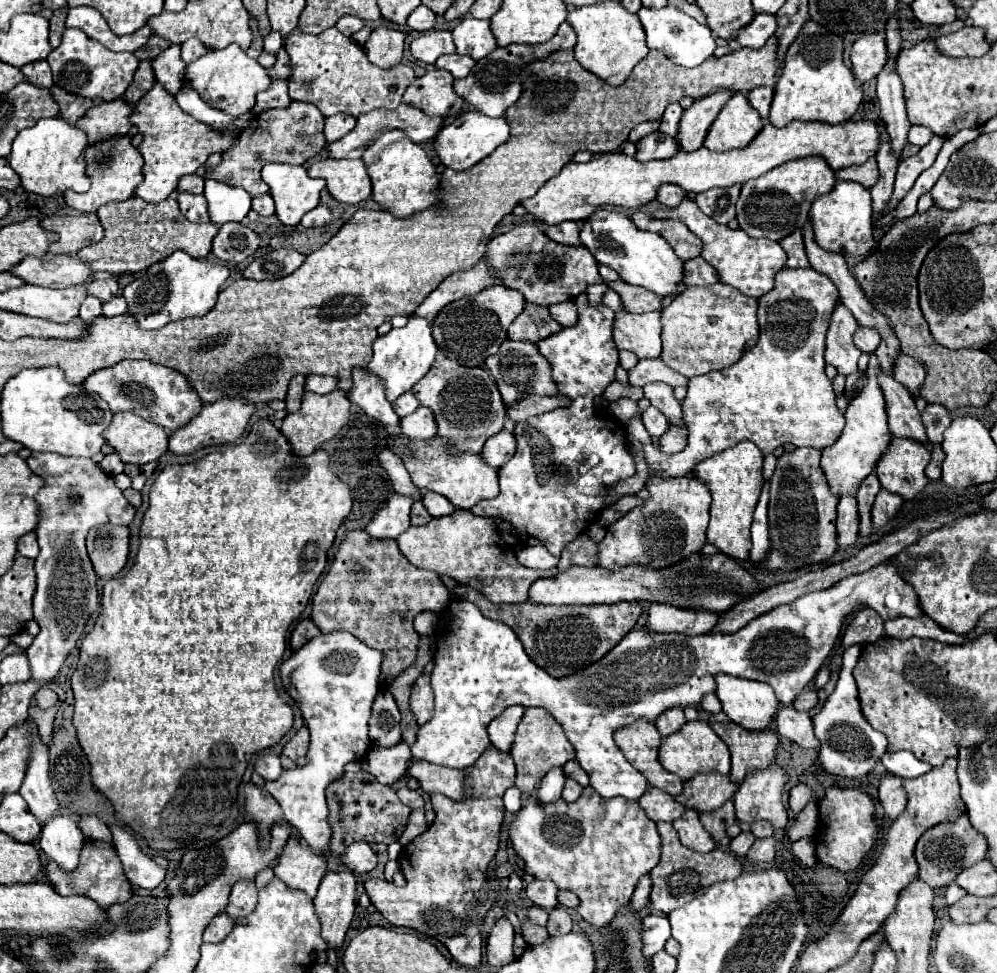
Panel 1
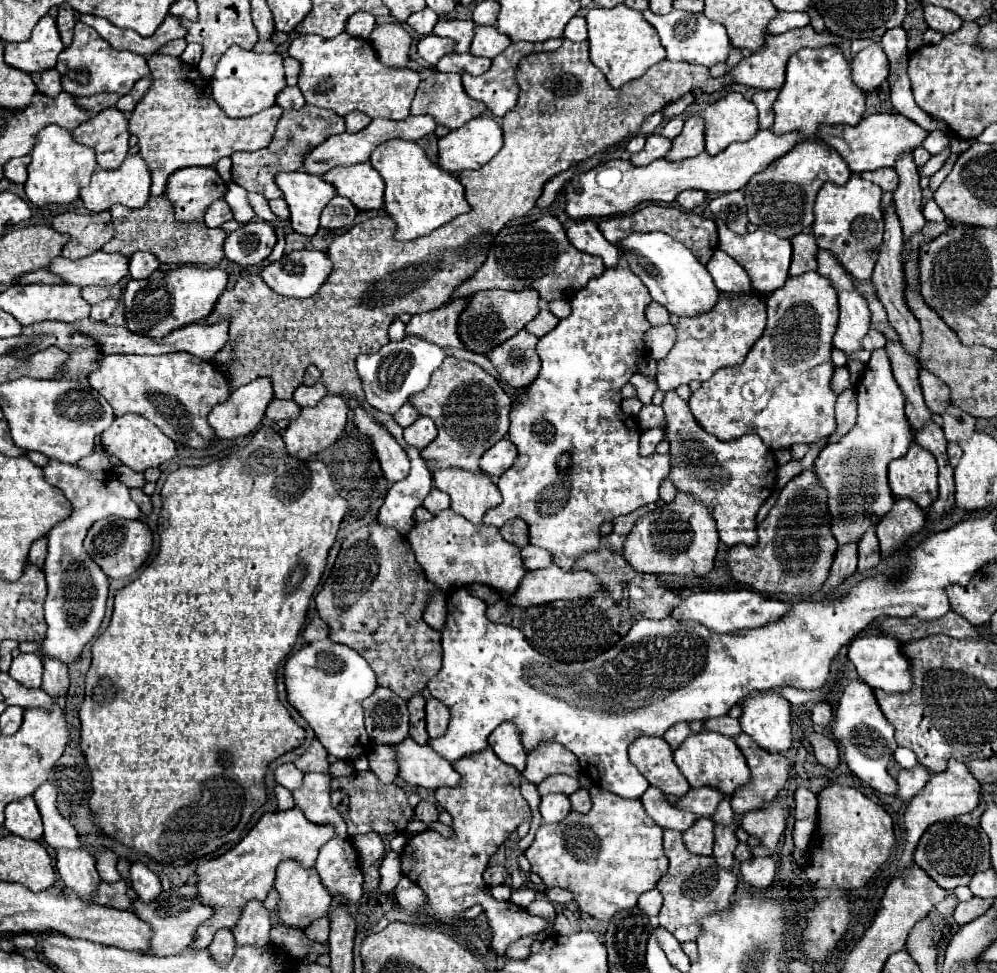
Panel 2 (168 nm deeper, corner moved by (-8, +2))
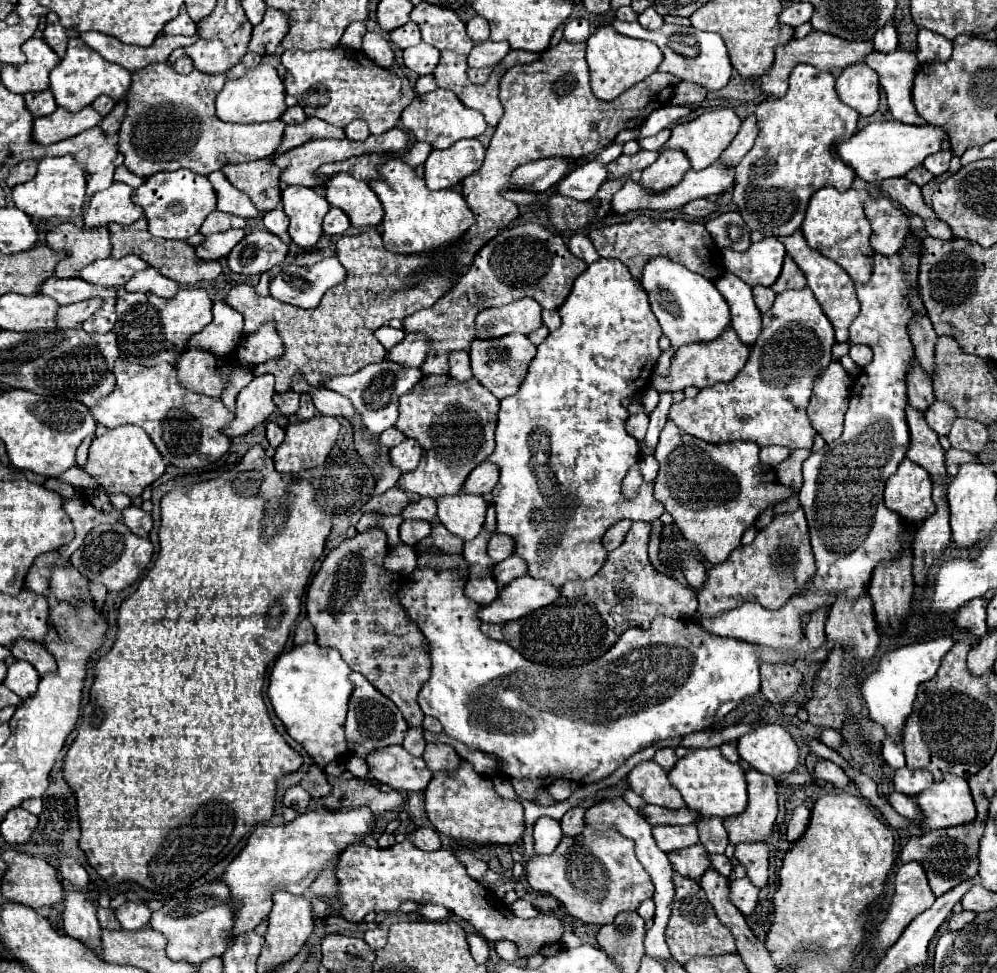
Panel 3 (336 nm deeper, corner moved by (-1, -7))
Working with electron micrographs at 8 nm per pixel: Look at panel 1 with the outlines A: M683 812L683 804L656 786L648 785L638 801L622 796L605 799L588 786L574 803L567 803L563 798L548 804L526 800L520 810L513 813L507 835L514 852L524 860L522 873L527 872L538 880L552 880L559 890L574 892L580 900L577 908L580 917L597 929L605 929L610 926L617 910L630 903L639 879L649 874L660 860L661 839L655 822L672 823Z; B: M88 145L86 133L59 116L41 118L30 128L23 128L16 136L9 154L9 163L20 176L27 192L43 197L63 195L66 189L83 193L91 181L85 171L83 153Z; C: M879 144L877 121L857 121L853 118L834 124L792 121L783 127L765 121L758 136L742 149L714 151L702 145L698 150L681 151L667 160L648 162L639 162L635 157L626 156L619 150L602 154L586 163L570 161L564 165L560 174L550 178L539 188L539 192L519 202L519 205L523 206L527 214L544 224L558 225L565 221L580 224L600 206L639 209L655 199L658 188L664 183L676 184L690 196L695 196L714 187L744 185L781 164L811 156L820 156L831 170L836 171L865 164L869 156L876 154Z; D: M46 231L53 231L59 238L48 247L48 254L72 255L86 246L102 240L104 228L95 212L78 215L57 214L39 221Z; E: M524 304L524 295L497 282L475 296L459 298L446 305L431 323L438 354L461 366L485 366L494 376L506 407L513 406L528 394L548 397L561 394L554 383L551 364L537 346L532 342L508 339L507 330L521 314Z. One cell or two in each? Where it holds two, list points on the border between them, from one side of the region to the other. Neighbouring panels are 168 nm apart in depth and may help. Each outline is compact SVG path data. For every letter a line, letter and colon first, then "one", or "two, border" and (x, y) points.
A: two, border (637, 801), (642, 810), (654, 822)
B: one
C: one
D: one
E: two, border (507, 339), (495, 353), (484, 361), (484, 365)

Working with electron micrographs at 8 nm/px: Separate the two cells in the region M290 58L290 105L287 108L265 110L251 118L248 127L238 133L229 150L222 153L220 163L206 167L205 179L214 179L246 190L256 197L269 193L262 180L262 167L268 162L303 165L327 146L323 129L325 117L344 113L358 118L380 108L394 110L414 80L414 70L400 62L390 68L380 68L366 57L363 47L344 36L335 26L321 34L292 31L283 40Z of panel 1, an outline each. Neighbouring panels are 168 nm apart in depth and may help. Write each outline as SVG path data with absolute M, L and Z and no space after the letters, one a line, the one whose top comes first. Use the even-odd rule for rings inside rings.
M335 26L321 34L292 31L283 40L290 58L289 95L291 101L309 102L325 117L344 113L358 118L380 108L394 110L414 80L414 70L400 62L390 68L380 68L366 57L363 47L344 36Z
M290 101L287 108L265 110L251 118L248 127L238 133L229 150L222 153L220 163L206 167L205 179L214 179L246 190L256 197L269 193L262 180L262 167L268 162L303 165L327 146L323 129L325 116L309 102Z

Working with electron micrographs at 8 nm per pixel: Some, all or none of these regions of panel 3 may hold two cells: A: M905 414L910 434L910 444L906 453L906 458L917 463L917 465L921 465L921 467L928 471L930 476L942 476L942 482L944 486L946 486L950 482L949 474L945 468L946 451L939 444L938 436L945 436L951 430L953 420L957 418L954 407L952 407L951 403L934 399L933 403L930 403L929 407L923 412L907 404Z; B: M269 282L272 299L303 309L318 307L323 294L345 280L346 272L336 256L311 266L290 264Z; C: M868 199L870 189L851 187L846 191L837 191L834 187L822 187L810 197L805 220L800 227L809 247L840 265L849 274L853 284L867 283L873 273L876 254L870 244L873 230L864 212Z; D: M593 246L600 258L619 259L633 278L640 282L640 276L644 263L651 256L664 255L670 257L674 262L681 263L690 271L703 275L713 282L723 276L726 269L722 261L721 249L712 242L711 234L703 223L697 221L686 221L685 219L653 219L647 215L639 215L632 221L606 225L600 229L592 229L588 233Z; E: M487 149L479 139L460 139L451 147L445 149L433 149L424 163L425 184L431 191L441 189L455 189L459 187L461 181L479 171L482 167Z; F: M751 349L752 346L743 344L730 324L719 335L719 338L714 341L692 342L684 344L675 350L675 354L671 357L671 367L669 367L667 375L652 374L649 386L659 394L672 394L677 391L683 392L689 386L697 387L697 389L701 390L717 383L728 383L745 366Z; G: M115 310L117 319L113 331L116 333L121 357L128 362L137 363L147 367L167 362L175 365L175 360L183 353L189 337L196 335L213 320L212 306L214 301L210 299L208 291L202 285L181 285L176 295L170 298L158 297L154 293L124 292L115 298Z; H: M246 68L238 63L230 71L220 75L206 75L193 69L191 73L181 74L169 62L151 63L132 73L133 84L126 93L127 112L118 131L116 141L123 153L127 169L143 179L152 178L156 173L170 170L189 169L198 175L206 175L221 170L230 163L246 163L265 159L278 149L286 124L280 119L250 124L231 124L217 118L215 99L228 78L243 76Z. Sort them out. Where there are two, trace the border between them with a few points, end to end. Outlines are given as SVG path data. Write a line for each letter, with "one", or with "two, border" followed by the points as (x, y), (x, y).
A: two, border (922, 412), (924, 420), (937, 436)
B: one
C: one
D: one
E: one
F: one
G: one
H: one

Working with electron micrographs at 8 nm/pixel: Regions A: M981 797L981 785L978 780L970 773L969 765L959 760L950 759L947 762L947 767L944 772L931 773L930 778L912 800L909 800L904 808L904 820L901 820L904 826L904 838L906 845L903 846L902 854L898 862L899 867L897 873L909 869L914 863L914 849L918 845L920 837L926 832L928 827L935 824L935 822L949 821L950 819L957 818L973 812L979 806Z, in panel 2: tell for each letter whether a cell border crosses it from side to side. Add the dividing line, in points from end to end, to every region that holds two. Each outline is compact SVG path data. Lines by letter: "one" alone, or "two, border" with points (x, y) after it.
A: one

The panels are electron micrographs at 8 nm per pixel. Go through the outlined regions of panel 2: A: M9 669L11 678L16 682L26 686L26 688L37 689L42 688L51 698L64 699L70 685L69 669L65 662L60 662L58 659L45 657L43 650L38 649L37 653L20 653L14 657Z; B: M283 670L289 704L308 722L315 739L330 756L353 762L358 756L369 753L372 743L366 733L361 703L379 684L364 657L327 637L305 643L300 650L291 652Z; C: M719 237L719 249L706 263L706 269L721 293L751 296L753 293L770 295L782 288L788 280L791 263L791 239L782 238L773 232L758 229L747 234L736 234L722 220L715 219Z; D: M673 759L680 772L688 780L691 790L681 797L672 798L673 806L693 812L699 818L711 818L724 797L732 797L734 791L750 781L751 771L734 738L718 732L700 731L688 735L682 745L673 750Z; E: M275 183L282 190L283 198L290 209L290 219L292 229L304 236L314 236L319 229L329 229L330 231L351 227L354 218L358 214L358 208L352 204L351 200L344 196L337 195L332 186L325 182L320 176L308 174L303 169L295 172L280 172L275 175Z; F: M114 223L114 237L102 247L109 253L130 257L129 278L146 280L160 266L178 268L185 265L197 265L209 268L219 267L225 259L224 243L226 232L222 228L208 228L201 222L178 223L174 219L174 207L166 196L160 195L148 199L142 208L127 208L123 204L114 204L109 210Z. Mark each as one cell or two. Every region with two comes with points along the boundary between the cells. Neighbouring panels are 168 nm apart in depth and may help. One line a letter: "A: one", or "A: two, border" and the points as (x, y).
A: two, border (37, 652), (43, 664), (41, 687)
B: one
C: two, border (719, 249), (725, 251), (741, 266), (749, 277), (755, 292)
D: two, border (691, 788), (702, 786), (715, 787), (724, 796)
E: two, border (336, 194), (321, 210), (319, 217), (319, 226), (321, 228)
F: two, border (130, 257), (139, 250), (149, 251), (161, 264)

